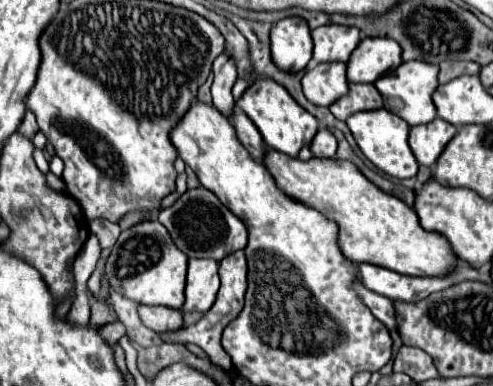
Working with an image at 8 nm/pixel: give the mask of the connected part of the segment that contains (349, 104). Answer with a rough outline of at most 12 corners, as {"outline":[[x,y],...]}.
{"outline":[[349,85],[329,111],[345,121],[383,107],[375,85]]}

